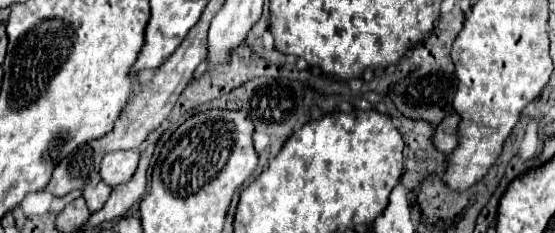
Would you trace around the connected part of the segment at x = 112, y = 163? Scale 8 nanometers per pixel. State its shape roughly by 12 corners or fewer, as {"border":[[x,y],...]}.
{"border":[[136,151],[106,153],[100,177],[116,187],[138,167]]}

